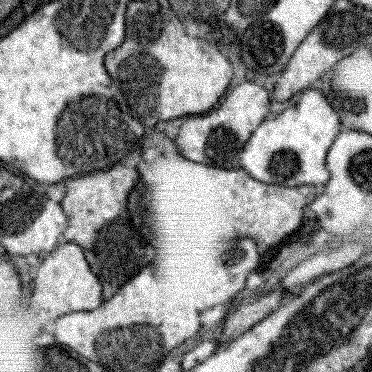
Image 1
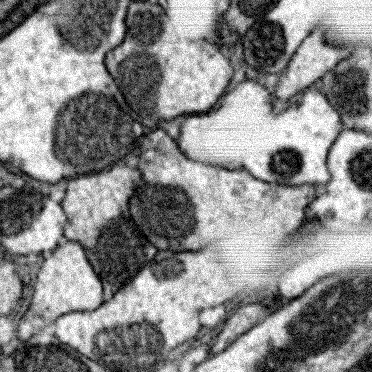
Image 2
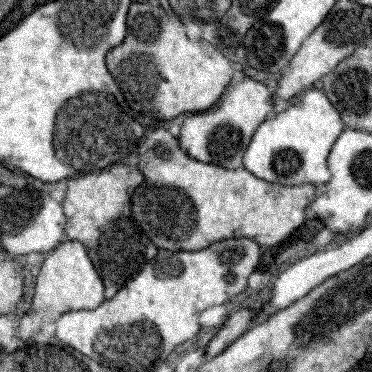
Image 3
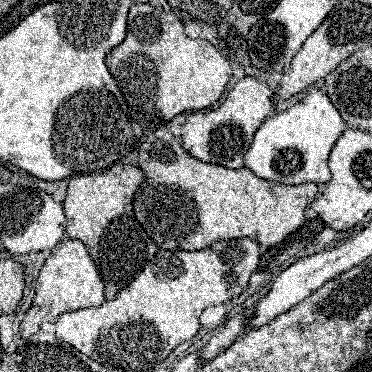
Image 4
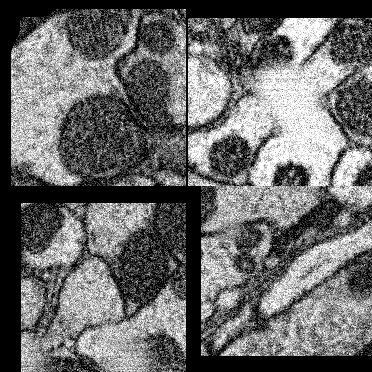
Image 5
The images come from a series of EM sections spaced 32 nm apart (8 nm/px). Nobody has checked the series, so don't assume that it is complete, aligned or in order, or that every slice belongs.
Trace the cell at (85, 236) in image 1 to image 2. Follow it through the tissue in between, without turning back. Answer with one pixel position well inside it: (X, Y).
(97, 206)

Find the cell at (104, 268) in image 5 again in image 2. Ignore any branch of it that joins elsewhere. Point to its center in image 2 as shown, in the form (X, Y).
(66, 283)

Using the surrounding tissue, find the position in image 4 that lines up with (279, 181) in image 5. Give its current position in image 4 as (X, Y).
(277, 164)

